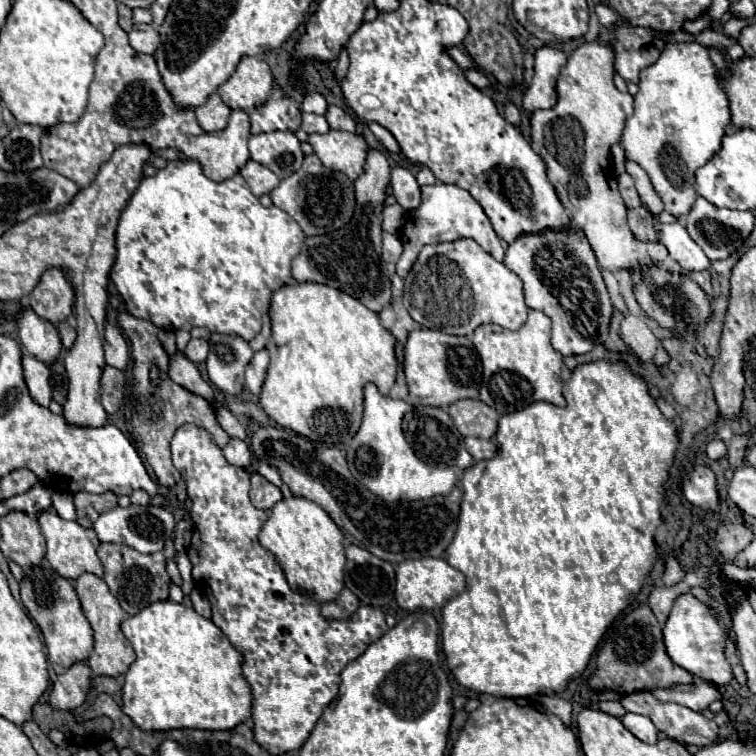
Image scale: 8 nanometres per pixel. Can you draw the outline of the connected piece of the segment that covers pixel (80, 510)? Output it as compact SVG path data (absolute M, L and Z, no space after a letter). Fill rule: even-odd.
M79 492L75 494L75 508L77 508L77 522L81 526L93 526L101 512L107 512L117 506L117 496L113 492L107 494L89 494Z

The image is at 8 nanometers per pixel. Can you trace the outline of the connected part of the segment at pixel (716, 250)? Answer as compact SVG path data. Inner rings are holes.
M699 196L695 206L691 208L691 212L685 218L685 228L687 228L689 236L701 246L701 250L707 254L709 260L723 260L723 258L731 256L745 242L745 238L753 230L753 222L755 222L755 218L749 210L741 212L741 210L717 208L715 204L711 204Z

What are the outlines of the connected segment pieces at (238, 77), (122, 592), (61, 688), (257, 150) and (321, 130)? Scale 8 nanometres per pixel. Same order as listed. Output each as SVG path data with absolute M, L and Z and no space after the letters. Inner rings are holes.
M243 56L233 76L217 88L217 94L231 110L255 110L273 90L273 74L265 60Z
M173 540L165 542L165 548L161 552L151 554L151 556L143 556L141 552L137 552L125 544L101 544L97 548L97 556L99 556L103 570L105 570L103 580L107 582L111 594L119 600L121 608L127 614L133 616L157 600L169 600L169 582L171 580L165 570L165 560L175 558Z
M75 662L67 672L57 676L49 694L49 702L57 710L73 710L85 702L89 686L91 670L87 662Z
M293 132L255 134L249 138L249 152L255 162L267 166L279 178L297 172L303 162L303 152Z
M303 114L303 124L301 128L307 132L307 134L327 134L329 132L329 124L325 120L325 116L319 116L319 114Z

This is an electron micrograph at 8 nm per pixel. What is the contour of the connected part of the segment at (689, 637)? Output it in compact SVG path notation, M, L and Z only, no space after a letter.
M683 594L675 600L673 610L663 626L663 642L667 648L669 658L685 668L687 672L691 672L693 676L707 680L715 686L725 686L733 680L733 672L731 666L725 660L725 632L721 630L719 622L713 618L711 610L697 600L693 594Z

